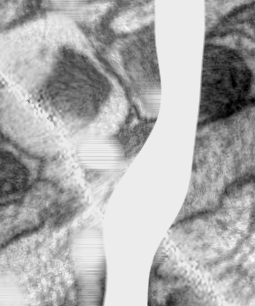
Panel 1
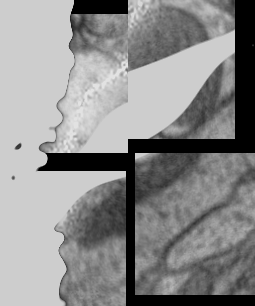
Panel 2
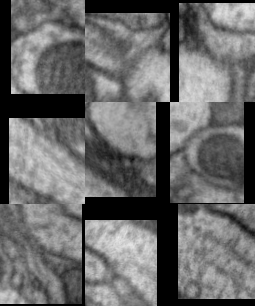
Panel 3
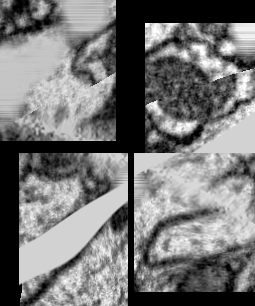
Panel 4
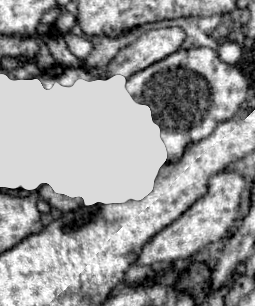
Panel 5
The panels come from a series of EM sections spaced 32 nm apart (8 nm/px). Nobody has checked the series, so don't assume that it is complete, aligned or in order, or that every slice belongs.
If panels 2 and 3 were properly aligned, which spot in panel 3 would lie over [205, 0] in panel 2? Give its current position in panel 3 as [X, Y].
[40, 28]

